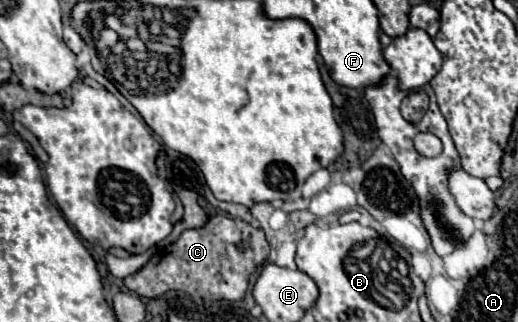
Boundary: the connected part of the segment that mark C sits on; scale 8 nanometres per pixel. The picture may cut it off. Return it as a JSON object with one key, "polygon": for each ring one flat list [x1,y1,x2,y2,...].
{"polygon":[[215,214,211,220,199,228,199,230,185,230,177,242,157,250,157,254,135,274,127,276,123,282,125,286,135,292,137,296,147,296,147,298,159,298,161,294,169,290,183,290,189,294,199,294,203,300,243,300,245,292,249,288,249,278,251,274,265,264,269,258,269,242,265,238,265,232,261,228,253,228,249,222,229,218,225,214]]}

